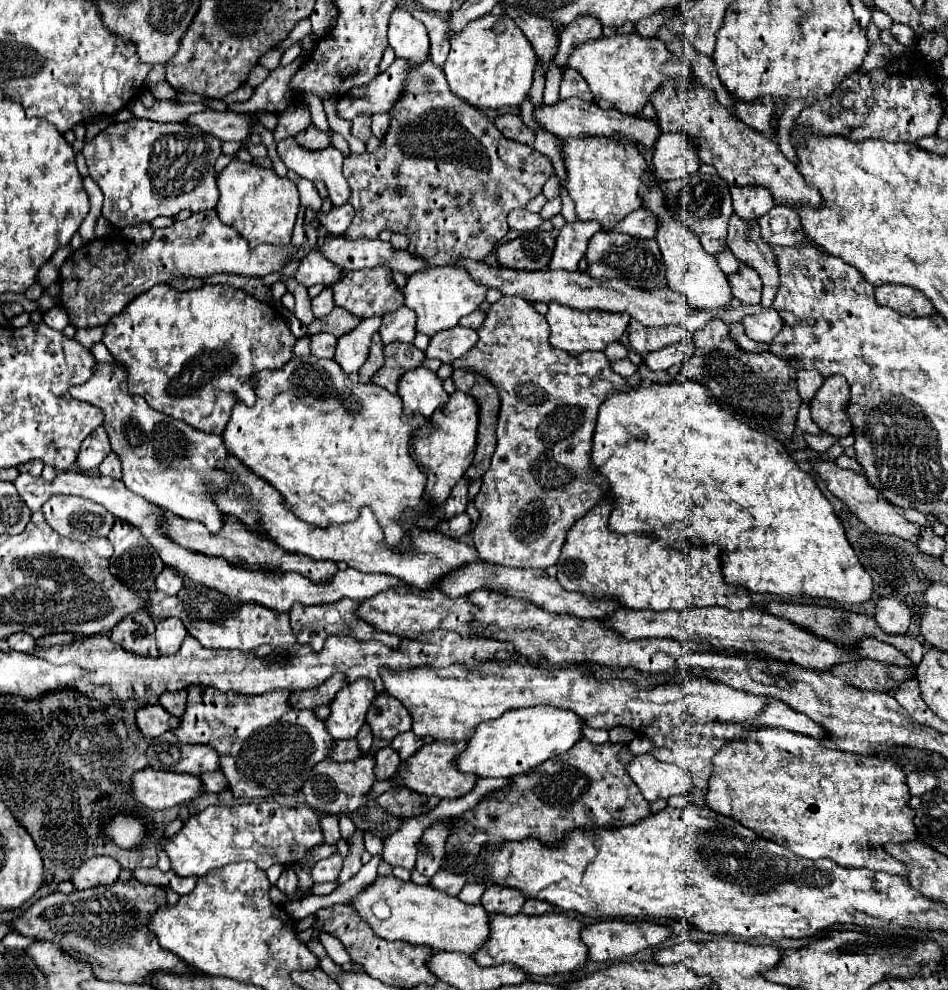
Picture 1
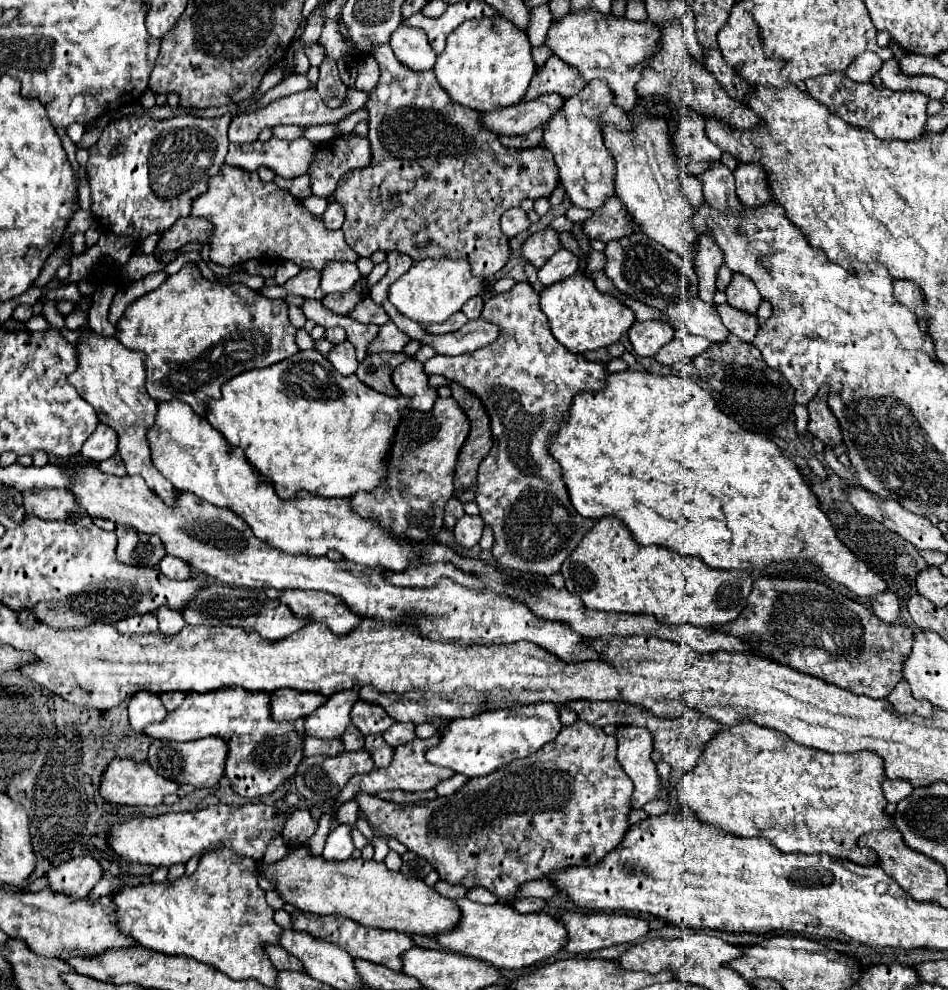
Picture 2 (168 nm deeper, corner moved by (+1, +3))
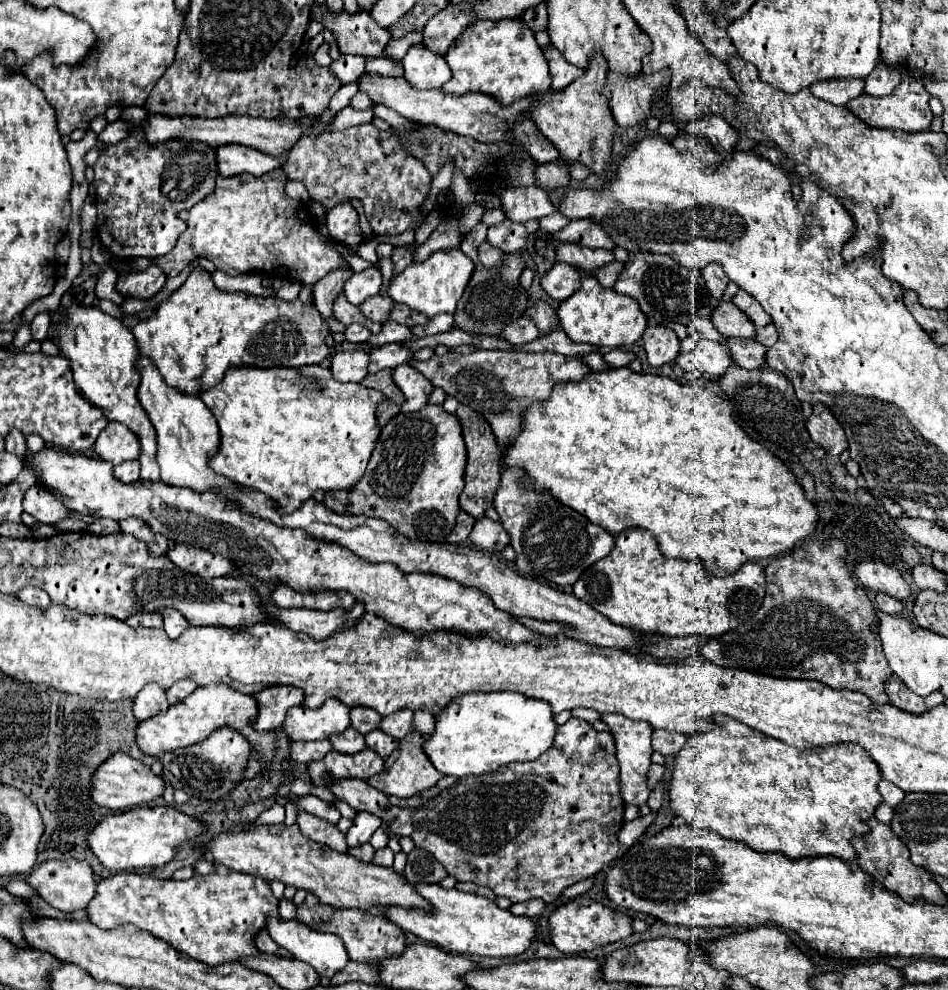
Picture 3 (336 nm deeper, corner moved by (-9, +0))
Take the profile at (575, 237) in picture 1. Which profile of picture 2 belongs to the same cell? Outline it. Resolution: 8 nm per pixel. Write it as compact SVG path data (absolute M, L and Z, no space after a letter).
M559 250L553 254L543 268L539 268L539 282L543 286L551 286L555 282L561 282L569 276L573 276L579 268L579 258L569 250Z

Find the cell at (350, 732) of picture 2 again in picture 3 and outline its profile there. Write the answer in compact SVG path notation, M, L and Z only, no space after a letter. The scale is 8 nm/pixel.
M353 727L345 729L345 733L339 733L337 737L329 737L329 741L331 741L333 749L339 753L357 753L357 751L365 749L363 735L357 733Z

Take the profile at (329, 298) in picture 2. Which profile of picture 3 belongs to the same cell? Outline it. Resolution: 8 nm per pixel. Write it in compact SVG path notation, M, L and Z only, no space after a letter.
M377 295L377 297L371 297L369 301L365 301L359 309L363 311L365 317L369 317L371 321L377 321L377 323L385 323L389 321L389 313L393 311L393 301L389 297L383 297L383 295Z

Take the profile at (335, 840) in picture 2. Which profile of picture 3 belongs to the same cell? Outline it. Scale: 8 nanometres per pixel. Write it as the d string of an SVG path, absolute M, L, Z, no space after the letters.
M357 813L351 829L345 835L349 847L357 847L361 843L367 843L371 839L371 835L381 827L381 823L383 821L379 817L373 817L369 813Z

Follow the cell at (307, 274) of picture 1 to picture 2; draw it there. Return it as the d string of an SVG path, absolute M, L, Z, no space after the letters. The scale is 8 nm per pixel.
M327 262L327 266L321 270L321 290L325 294L345 292L345 290L351 290L359 278L361 274L355 264Z

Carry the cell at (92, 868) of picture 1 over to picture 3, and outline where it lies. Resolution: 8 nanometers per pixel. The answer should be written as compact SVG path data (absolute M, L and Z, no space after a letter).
M65 859L65 861L43 861L39 867L35 867L29 877L25 879L41 899L45 899L51 907L63 911L63 913L73 913L77 909L85 909L87 903L93 899L95 895L95 887L97 887L97 877L93 875L93 869L89 863L85 861L77 861L77 859Z

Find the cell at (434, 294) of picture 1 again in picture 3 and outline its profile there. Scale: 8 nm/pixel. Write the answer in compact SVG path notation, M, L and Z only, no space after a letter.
M461 249L437 251L437 253L431 253L429 259L423 263L413 261L405 271L393 277L387 287L387 295L395 303L405 303L411 309L421 311L427 317L433 317L439 313L453 313L473 271L475 271L473 261Z

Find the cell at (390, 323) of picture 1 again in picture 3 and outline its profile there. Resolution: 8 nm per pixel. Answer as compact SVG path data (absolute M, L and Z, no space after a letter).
M389 343L389 345L377 347L369 355L369 373L377 373L381 369L395 369L397 365L407 363L409 357L411 357L411 351L401 343Z

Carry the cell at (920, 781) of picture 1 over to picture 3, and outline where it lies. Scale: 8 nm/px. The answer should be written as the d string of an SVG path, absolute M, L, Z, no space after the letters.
M885 779L879 781L879 789L877 789L877 791L881 791L883 803L887 803L887 805L891 805L891 807L895 807L897 803L901 803L903 797L905 797L905 791L901 791L897 785L891 785L891 783L885 781Z

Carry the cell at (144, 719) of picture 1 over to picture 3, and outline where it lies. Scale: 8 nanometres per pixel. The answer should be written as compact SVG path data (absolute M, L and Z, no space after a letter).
M147 685L135 697L133 713L139 721L145 721L145 719L149 719L157 713L163 713L167 707L169 707L169 703L167 703L167 697L165 697L165 689L161 689L159 685Z

